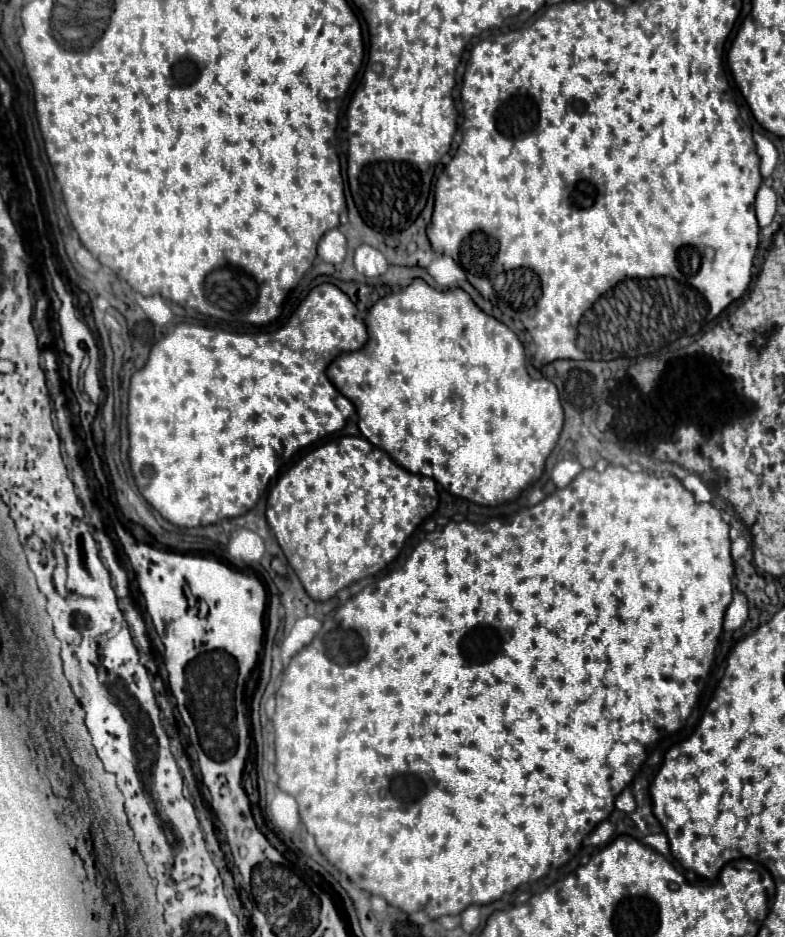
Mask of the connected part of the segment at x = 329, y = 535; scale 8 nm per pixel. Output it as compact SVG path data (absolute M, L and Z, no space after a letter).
M344 436L338 442L314 448L274 487L277 489L271 490L267 501L268 525L304 590L316 602L326 602L338 590L384 570L400 554L408 536L438 508L437 484L432 478L410 474L394 464L386 452L356 436Z

